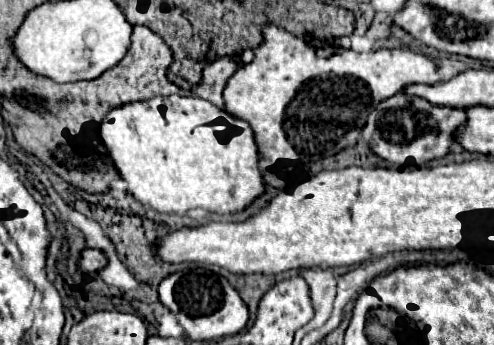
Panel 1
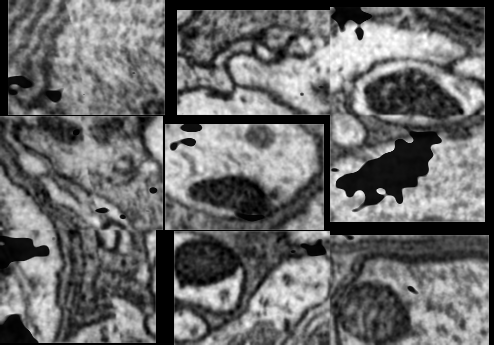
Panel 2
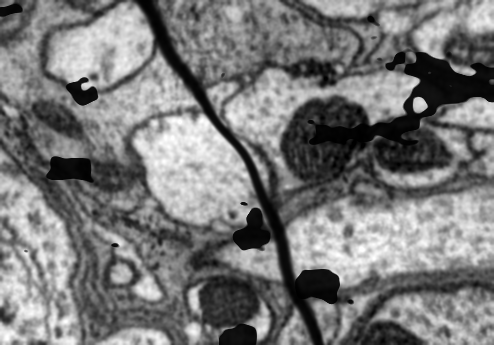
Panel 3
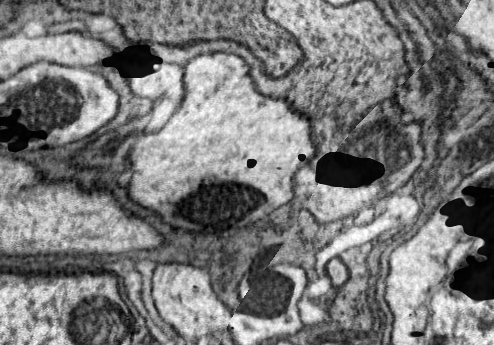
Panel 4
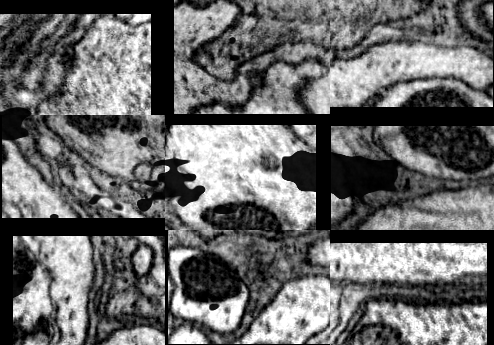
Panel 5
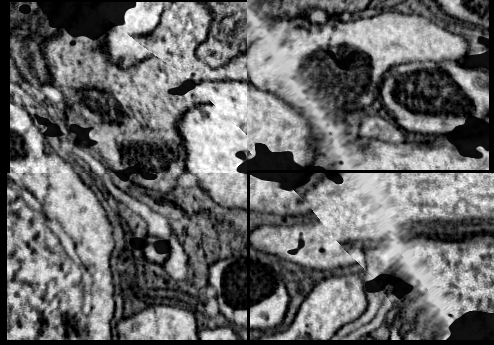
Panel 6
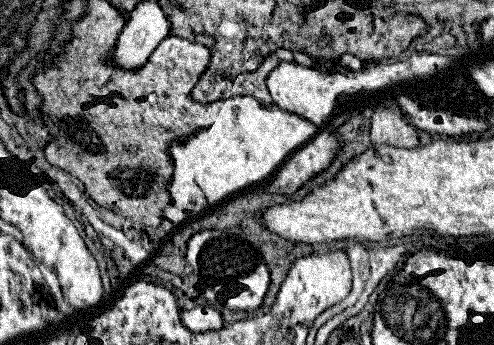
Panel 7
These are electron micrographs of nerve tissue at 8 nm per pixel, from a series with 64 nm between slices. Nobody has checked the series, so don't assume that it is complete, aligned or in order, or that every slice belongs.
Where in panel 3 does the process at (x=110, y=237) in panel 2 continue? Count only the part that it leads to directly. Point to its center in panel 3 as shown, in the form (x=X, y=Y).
(x=120, y=275)

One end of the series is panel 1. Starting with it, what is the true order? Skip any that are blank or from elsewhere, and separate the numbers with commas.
1, 3, 6, 7, 2, 5, 4

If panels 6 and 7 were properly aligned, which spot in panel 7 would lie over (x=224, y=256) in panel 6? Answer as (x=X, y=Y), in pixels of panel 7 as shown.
(x=198, y=233)

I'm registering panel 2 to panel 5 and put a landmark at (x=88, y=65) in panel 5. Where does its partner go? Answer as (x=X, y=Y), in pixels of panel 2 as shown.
(x=90, y=34)

